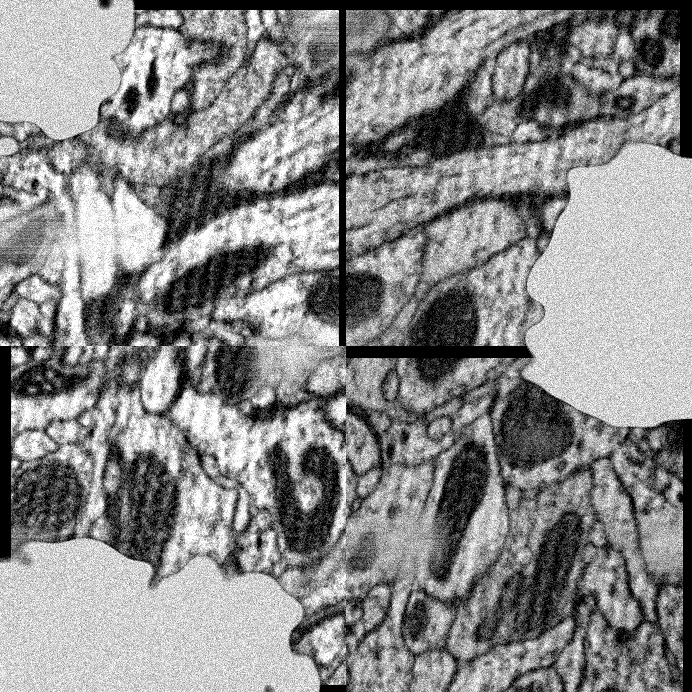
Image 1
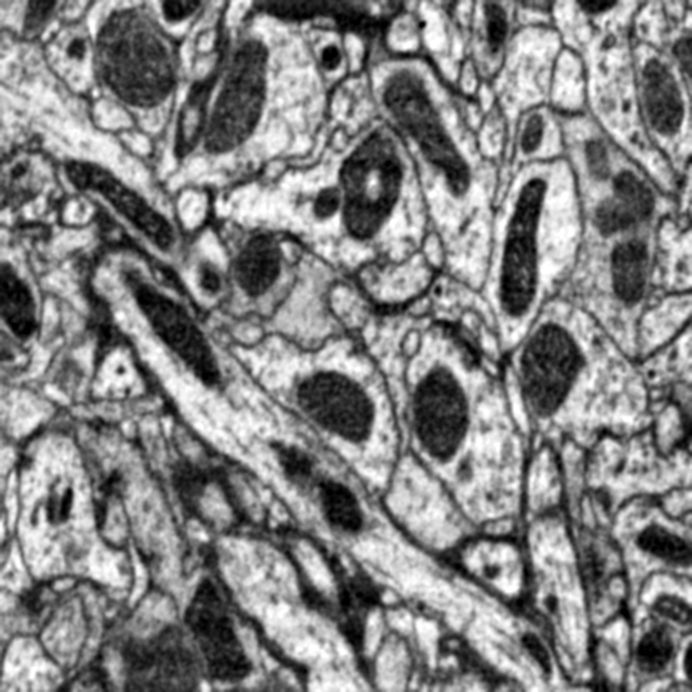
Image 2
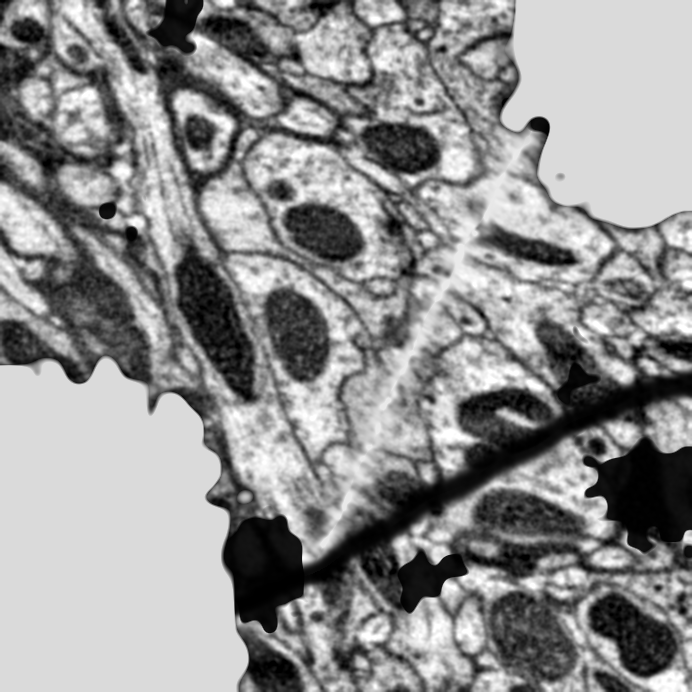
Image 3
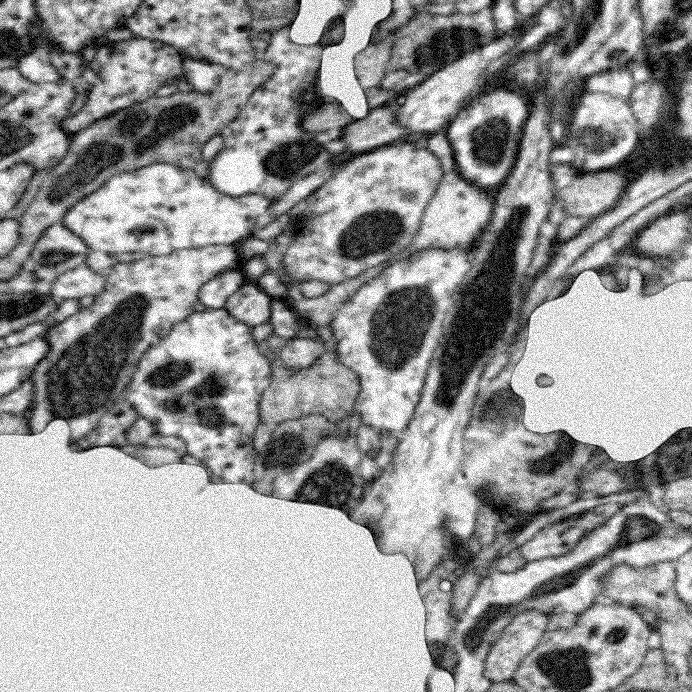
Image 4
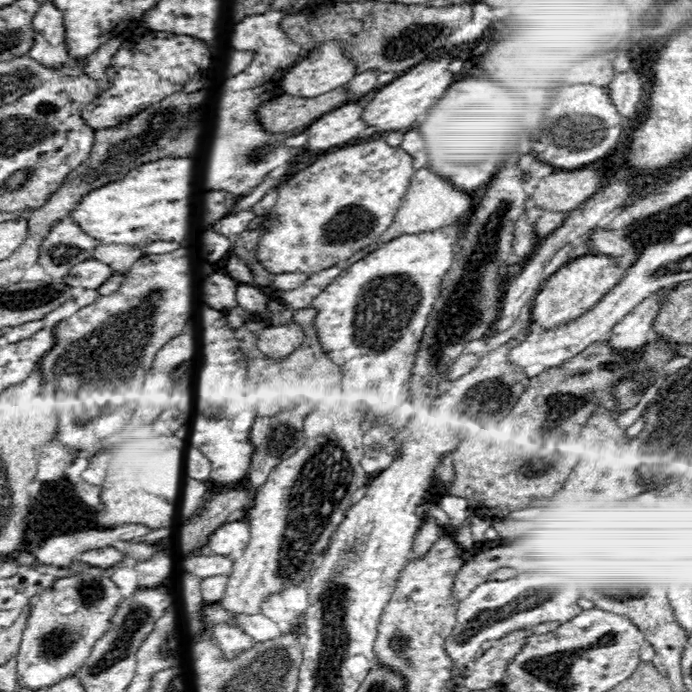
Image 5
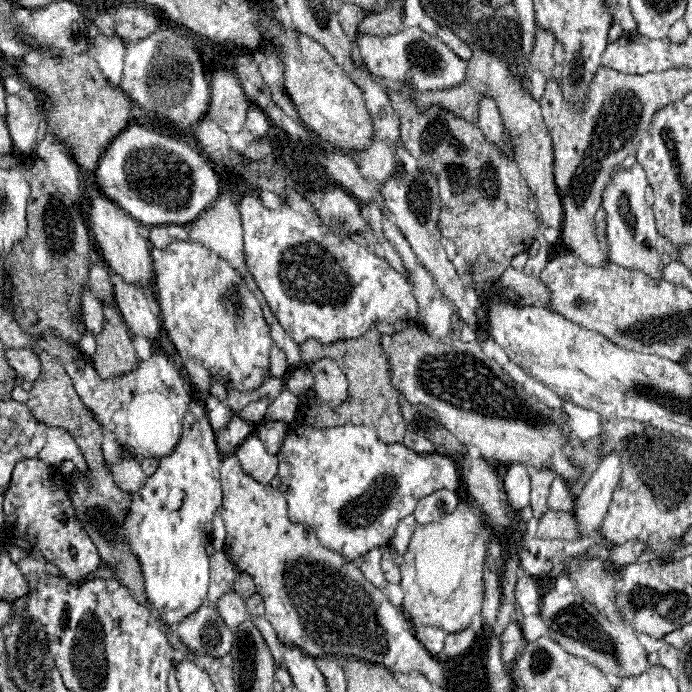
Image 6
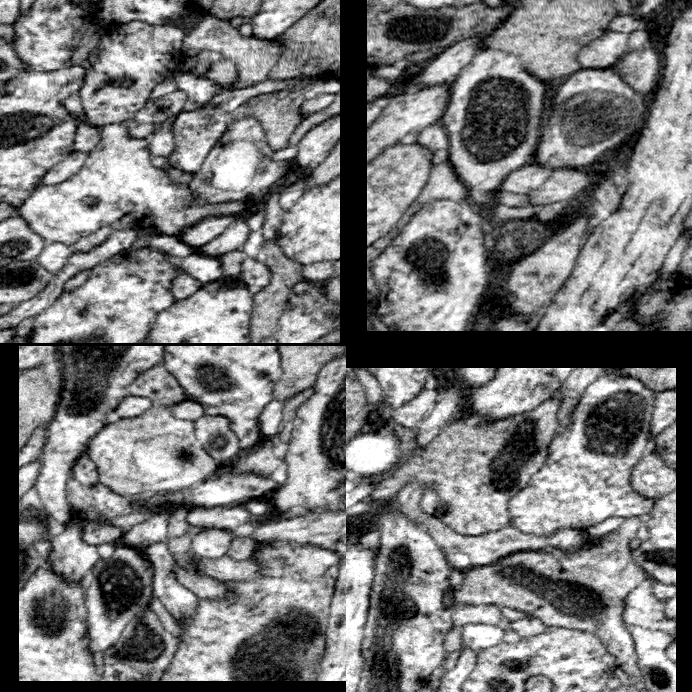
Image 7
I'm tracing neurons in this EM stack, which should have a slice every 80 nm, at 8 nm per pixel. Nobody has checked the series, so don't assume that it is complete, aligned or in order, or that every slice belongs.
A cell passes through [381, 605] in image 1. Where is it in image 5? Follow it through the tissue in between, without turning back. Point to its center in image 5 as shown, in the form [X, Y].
[93, 275]

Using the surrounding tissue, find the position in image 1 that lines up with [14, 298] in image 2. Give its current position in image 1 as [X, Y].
[16, 259]

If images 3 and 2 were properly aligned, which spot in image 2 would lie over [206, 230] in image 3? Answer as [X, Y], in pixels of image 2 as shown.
[403, 524]

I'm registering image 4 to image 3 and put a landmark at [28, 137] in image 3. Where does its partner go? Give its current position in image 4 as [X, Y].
[664, 146]

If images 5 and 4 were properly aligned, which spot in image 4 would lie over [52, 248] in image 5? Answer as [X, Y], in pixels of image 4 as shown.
[35, 254]

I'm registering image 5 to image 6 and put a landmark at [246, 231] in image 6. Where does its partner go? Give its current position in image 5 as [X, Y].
[423, 230]

